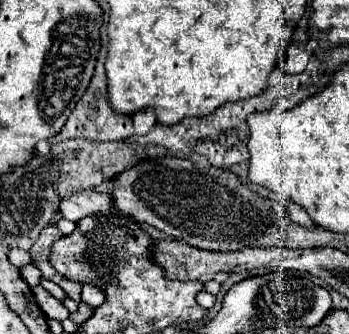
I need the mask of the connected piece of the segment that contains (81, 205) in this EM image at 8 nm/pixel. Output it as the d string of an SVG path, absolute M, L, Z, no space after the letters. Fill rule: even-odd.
M81 191L61 201L61 217L69 221L81 221L87 215L111 215L113 211L113 197L111 193Z

